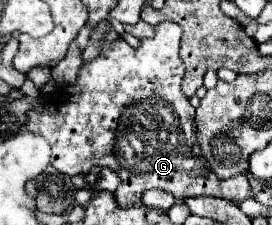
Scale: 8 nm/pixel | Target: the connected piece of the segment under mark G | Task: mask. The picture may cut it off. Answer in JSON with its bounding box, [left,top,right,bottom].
[27,22,253,208]

